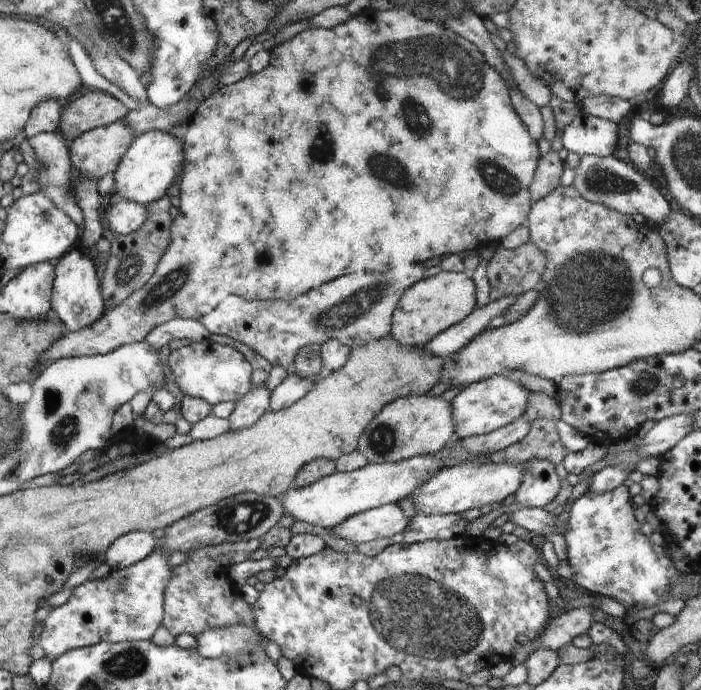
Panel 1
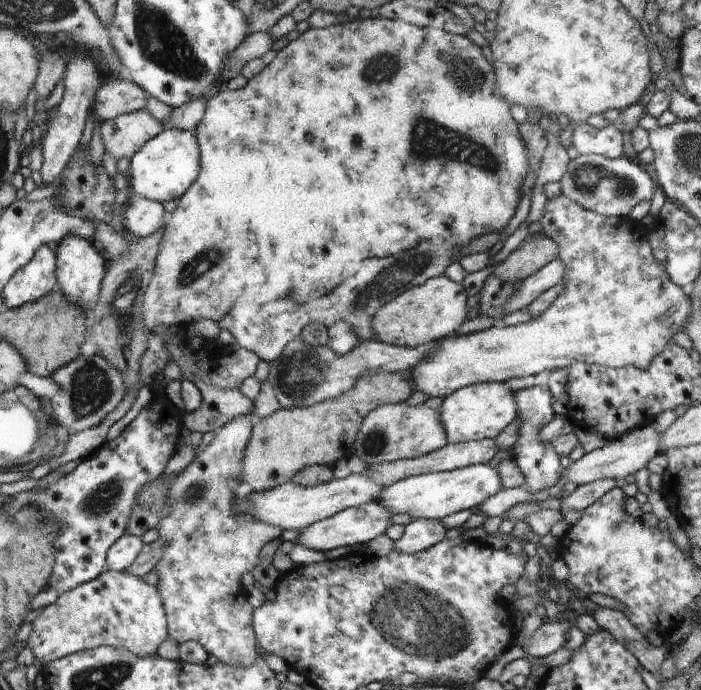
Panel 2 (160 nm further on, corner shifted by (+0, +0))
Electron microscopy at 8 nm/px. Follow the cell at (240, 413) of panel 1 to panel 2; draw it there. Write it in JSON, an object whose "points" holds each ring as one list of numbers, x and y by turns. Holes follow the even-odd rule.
{"points":[[252,412,250,416,238,416,226,422,223,428,215,432,216,435,206,450,197,454,192,463,171,482,165,499,166,510,157,525,159,538,165,543,165,548,153,571,158,576,156,588,166,610,168,634,179,644,196,641,208,655,214,655,220,662,232,667,248,667,264,656,254,630,252,612,255,611,242,594,240,576,252,573,252,568,259,564,258,556,262,546,279,539,282,533,279,527,236,518,237,490,246,490,244,482,241,482,245,451,258,420,259,417]]}

